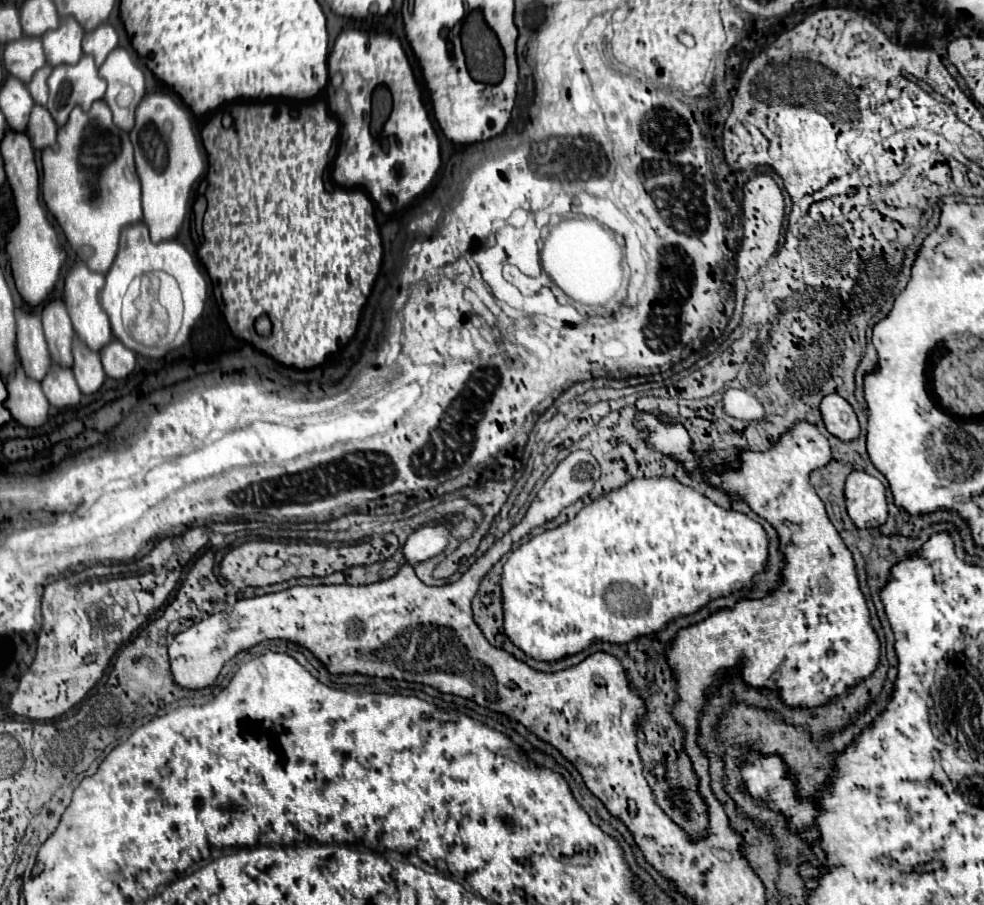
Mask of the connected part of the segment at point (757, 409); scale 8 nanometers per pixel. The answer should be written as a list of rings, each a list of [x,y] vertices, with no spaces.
[[[728,388],[722,396],[724,412],[738,420],[762,420],[764,408],[762,404],[742,388]]]

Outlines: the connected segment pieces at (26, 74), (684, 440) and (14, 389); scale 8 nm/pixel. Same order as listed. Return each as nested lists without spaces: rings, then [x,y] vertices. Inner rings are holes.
[[[22,36],[20,40],[8,42],[4,50],[4,68],[28,84],[36,70],[46,66],[46,56],[42,52],[42,40],[40,38],[28,38]]]
[[[642,412],[642,426],[650,430],[646,442],[653,448],[684,462],[688,470],[694,470],[698,466],[698,456],[690,452],[690,436],[684,426],[658,420],[656,416],[646,412]]]
[[[20,364],[16,368],[16,376],[12,376],[12,378],[6,380],[6,388],[8,388],[6,408],[10,410],[10,414],[12,414],[12,418],[16,422],[20,422],[26,428],[40,428],[48,420],[48,408],[50,408],[50,404],[48,404],[48,400],[46,400],[46,396],[42,392],[42,386],[40,386],[40,382],[30,380],[24,374],[24,370],[20,368]]]

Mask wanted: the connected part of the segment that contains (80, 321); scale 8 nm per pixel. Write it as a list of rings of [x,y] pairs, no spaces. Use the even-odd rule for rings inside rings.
[[[78,262],[66,276],[64,280],[64,302],[68,308],[68,314],[72,318],[76,336],[92,350],[92,352],[100,352],[106,344],[110,344],[112,340],[112,328],[110,328],[110,320],[106,316],[106,312],[102,310],[102,306],[98,304],[98,292],[104,286],[104,276],[100,272],[92,272],[90,268],[86,268],[84,262]]]

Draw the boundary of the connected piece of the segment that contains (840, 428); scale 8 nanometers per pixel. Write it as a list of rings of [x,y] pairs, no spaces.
[[[836,394],[826,396],[820,404],[820,412],[830,434],[834,436],[858,436],[860,434],[858,418],[844,398]]]

